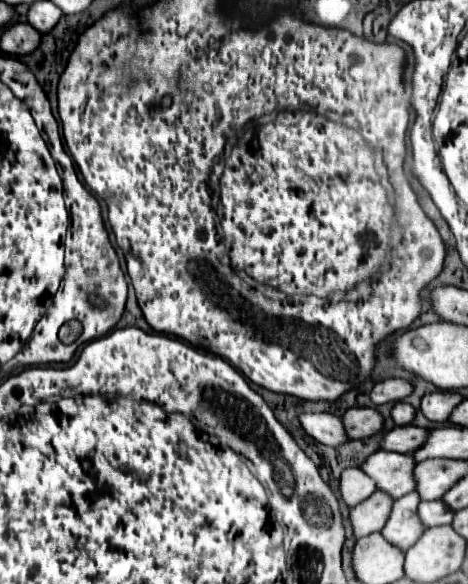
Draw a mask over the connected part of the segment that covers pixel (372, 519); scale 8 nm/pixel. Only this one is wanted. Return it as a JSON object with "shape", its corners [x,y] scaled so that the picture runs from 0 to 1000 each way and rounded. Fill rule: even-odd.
{"shape":[[[799,842],[778,860],[748,870],[744,890],[756,911],[756,921],[769,925],[795,911],[812,911],[829,890],[829,877],[838,870],[838,853],[821,849],[821,842]]]}

